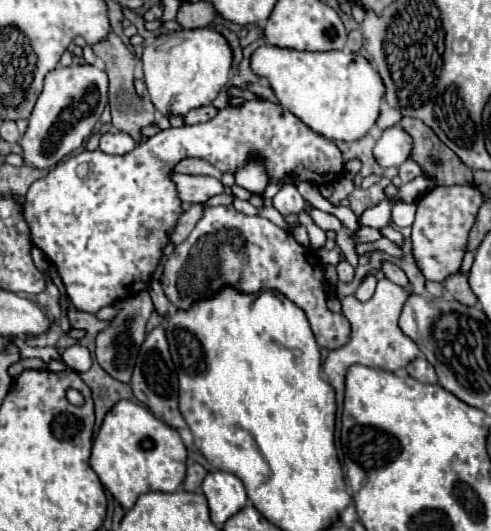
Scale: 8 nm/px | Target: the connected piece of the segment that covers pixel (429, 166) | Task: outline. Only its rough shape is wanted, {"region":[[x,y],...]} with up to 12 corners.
{"region":[[400,125],[410,159],[436,185],[474,185],[474,171],[428,125]]}

